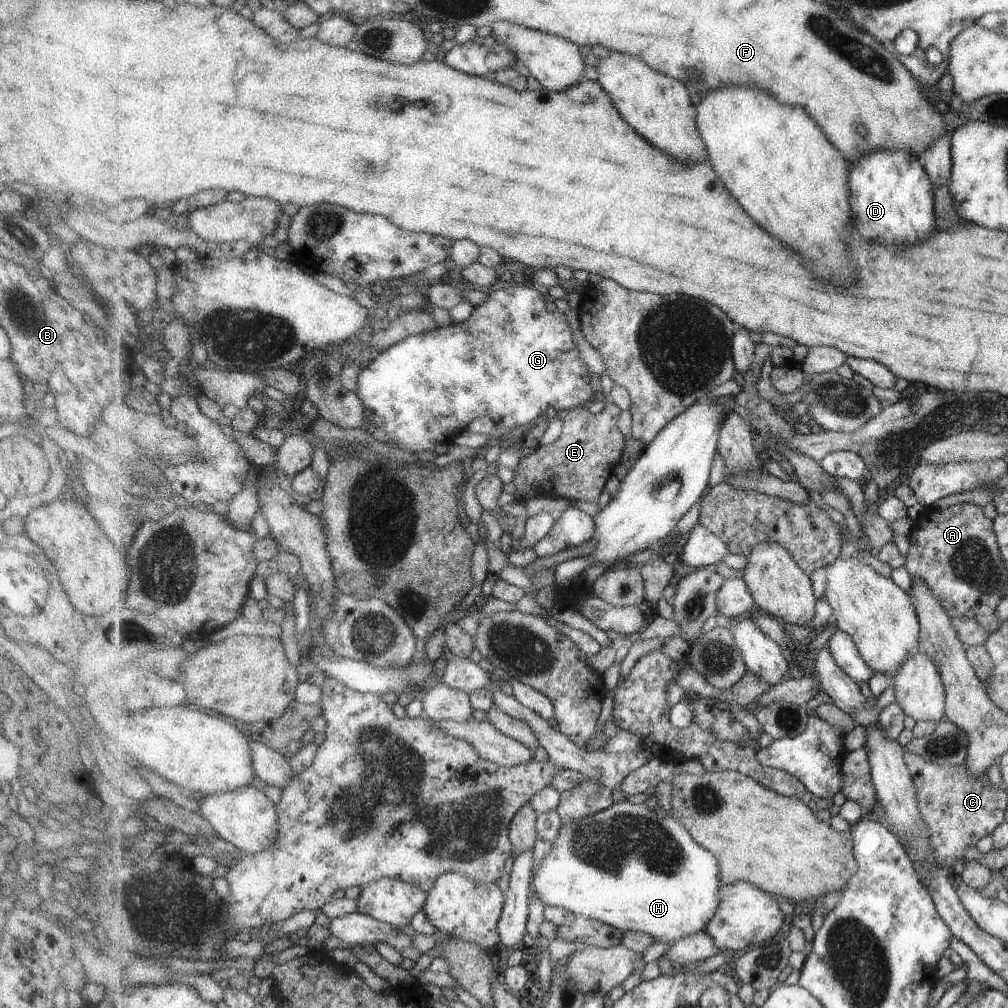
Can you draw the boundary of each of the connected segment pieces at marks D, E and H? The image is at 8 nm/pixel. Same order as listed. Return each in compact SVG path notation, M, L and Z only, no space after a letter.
M907 148L873 150L850 162L851 204L855 212L855 226L865 238L899 244L927 238L935 230L935 194L930 174L922 158Z
M608 400L599 413L591 413L587 406L571 408L562 418L562 434L551 444L537 444L536 448L521 458L513 475L513 502L525 504L535 497L526 498L524 486L533 486L539 496L549 498L565 498L572 500L589 500L599 502L603 490L613 476L615 466L623 462L625 452L625 436L619 428L621 410L613 401Z
M629 800L617 802L611 808L602 810L593 816L587 818L579 818L573 820L569 824L562 824L561 834L553 846L553 850L547 854L547 858L543 860L541 868L536 869L535 878L533 879L533 888L536 894L544 901L545 906L561 906L565 910L571 910L579 917L585 917L597 921L604 922L618 928L622 931L637 931L651 936L655 943L663 942L669 944L670 947L679 942L686 936L691 936L696 932L705 931L707 924L715 918L717 910L719 910L719 888L721 888L721 866L719 866L718 858L706 847L695 842L694 835L683 826L681 822L670 814L658 813L651 802L644 802L640 805L632 804Z

